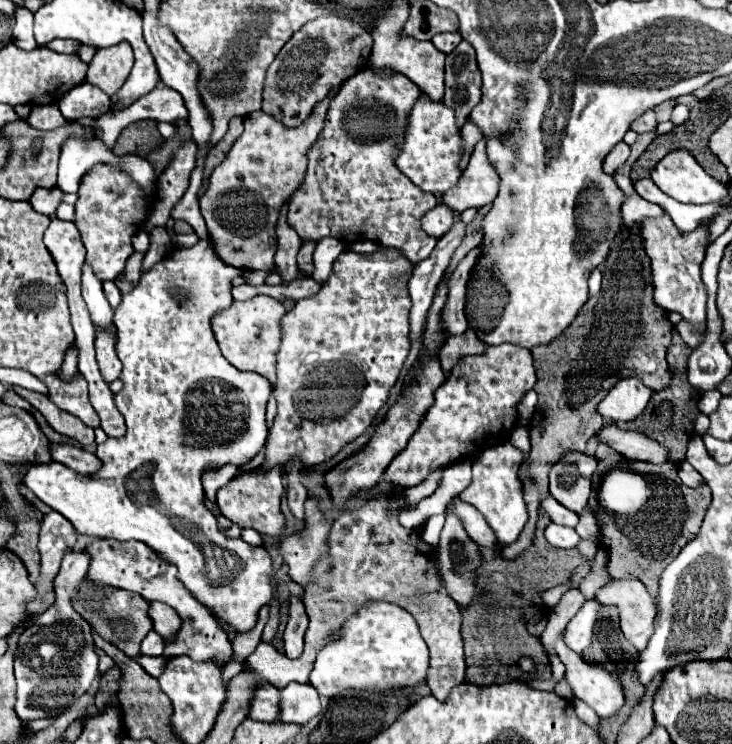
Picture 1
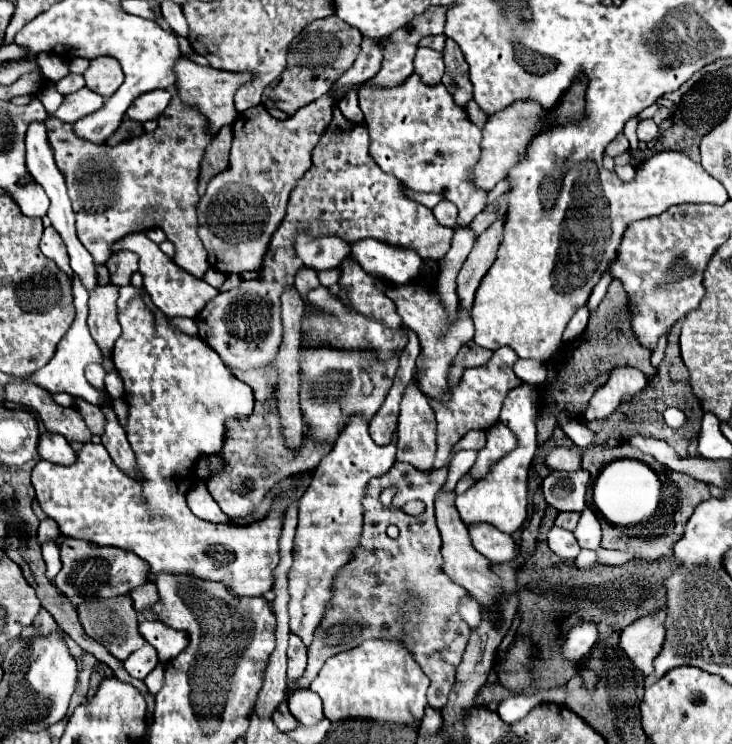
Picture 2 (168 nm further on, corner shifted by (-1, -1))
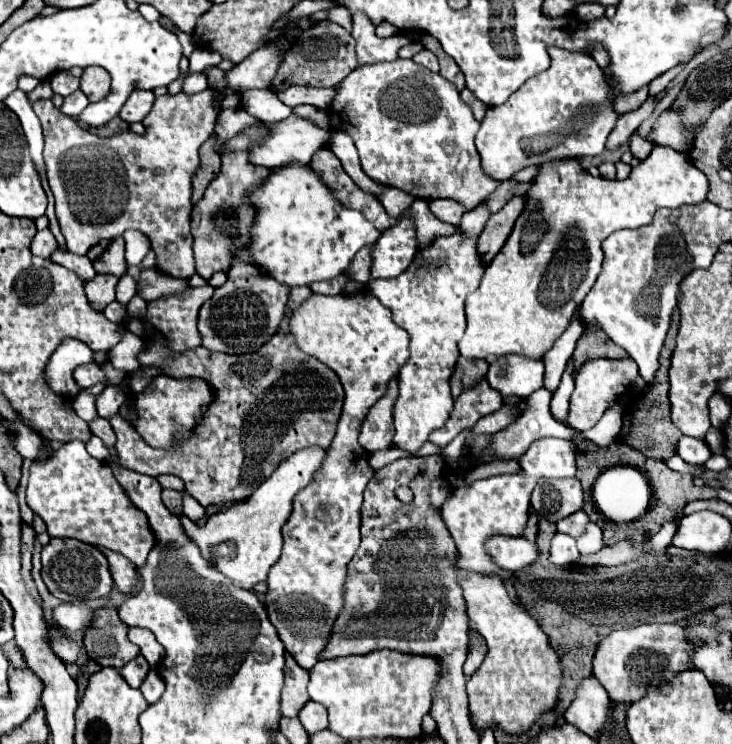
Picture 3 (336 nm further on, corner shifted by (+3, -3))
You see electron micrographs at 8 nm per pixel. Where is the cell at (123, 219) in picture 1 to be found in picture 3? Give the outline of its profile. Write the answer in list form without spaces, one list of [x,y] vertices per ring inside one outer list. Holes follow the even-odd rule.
[[[205,89],[201,93],[195,93],[195,95],[187,95],[187,93],[177,93],[177,95],[161,95],[155,99],[155,105],[151,109],[151,113],[143,119],[143,125],[145,125],[145,133],[143,135],[135,135],[133,131],[127,131],[127,133],[119,133],[115,137],[109,137],[109,139],[101,139],[93,133],[89,133],[87,129],[83,129],[73,117],[67,117],[63,115],[51,99],[39,99],[33,103],[33,111],[35,115],[39,117],[41,125],[43,125],[43,135],[45,135],[45,151],[43,151],[43,157],[45,157],[45,165],[47,165],[47,179],[49,179],[49,187],[55,195],[55,213],[57,213],[57,219],[59,219],[59,225],[61,225],[61,233],[67,241],[67,249],[75,255],[87,255],[87,251],[97,245],[99,241],[103,239],[111,239],[111,233],[123,233],[125,229],[137,229],[141,233],[145,233],[149,239],[151,239],[151,247],[153,251],[157,253],[157,269],[161,269],[163,273],[167,275],[173,275],[173,277],[183,277],[183,279],[189,279],[191,275],[195,275],[195,257],[193,257],[193,237],[191,237],[191,231],[189,231],[189,221],[191,221],[191,209],[193,209],[193,203],[191,203],[191,177],[195,173],[195,169],[199,167],[199,147],[213,135],[215,131],[215,121],[217,121],[217,115],[219,115],[219,105],[215,101],[215,93],[213,89]]]

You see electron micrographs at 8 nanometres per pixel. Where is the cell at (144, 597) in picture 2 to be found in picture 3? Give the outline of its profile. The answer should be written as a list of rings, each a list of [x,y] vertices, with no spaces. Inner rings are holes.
[[[101,549],[107,559],[109,559],[109,569],[111,569],[111,575],[113,575],[113,581],[117,585],[117,589],[125,595],[131,595],[131,589],[135,589],[139,585],[139,573],[137,573],[137,567],[131,565],[129,559],[125,559],[123,555],[119,553],[113,553],[109,549]]]

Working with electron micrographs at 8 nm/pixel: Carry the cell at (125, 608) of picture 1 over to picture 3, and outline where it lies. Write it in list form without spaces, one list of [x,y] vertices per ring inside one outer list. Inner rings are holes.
[[[101,607],[93,613],[93,621],[85,631],[85,649],[89,659],[97,661],[103,667],[115,667],[121,669],[127,661],[131,661],[133,657],[139,655],[139,647],[135,643],[131,643],[127,639],[127,625],[123,625],[123,621],[117,615],[115,607]]]

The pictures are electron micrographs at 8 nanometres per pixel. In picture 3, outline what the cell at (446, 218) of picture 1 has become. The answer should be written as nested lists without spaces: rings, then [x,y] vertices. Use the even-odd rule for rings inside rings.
[[[431,199],[429,209],[437,219],[451,225],[459,225],[461,215],[465,213],[465,209],[457,201],[451,201],[451,199]]]

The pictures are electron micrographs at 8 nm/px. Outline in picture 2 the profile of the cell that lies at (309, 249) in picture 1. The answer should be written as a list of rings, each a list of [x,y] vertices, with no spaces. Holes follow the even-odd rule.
[[[301,267],[299,273],[297,273],[297,279],[295,279],[295,289],[299,291],[299,295],[305,297],[311,289],[317,289],[317,287],[319,287],[317,273],[315,271],[307,271],[307,267]]]

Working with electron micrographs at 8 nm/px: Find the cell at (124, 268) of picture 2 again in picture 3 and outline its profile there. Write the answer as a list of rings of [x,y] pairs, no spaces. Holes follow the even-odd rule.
[[[115,237],[109,249],[93,263],[97,273],[103,275],[115,275],[121,277],[127,273],[127,261],[125,261],[125,241],[123,237]]]

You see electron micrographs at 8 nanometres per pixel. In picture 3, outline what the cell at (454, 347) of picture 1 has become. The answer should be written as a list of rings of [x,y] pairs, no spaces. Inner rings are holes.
[[[459,357],[457,359],[457,365],[455,365],[455,371],[453,371],[453,377],[451,377],[451,391],[453,391],[453,397],[459,397],[459,393],[469,387],[469,385],[475,385],[479,379],[485,377],[487,373],[487,361],[485,359],[465,359],[465,357]]]

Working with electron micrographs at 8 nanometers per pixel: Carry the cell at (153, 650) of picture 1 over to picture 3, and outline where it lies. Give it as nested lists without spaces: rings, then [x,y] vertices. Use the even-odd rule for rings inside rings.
[[[137,655],[133,661],[129,661],[123,669],[121,669],[121,675],[125,677],[125,681],[131,685],[131,687],[141,687],[145,675],[149,671],[149,665],[147,665],[147,659],[143,659],[141,655]]]

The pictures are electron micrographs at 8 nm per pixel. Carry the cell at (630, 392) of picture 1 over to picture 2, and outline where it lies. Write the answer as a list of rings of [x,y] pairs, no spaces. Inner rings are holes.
[[[615,367],[609,373],[607,383],[603,383],[595,395],[591,397],[583,419],[595,421],[595,419],[607,419],[619,405],[623,395],[637,395],[647,385],[647,377],[635,369],[635,367]]]

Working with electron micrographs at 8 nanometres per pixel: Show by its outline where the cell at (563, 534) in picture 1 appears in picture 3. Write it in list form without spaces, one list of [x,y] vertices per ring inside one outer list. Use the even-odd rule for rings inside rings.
[[[555,533],[555,537],[551,539],[551,549],[549,549],[549,561],[553,565],[569,565],[575,563],[579,557],[575,539],[563,535],[563,533]]]

